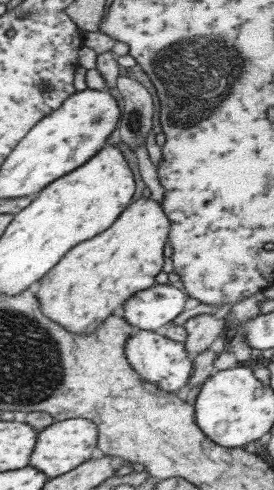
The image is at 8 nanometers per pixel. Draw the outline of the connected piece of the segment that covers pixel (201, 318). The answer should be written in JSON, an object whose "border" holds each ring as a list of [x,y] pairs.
{"border":[[[206,313],[190,317],[182,324],[187,335],[182,343],[191,359],[208,349],[211,342],[221,335],[223,324],[224,319],[215,319]]]}

